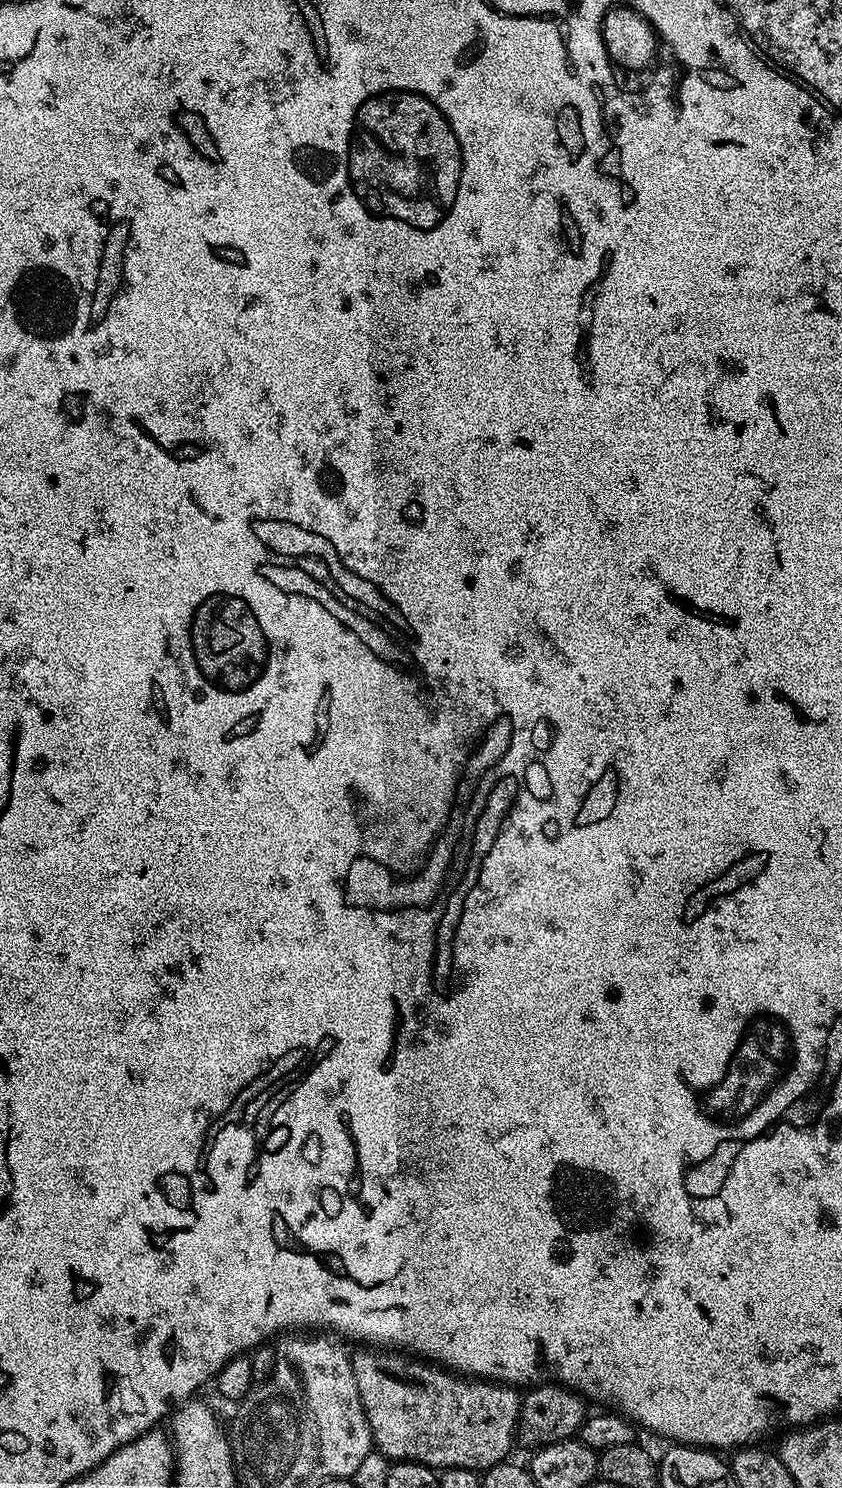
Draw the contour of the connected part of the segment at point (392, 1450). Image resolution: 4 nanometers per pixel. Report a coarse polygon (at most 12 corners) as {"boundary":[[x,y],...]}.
{"boundary":[[396,1350],[351,1353],[377,1453],[487,1470],[515,1387]]}

